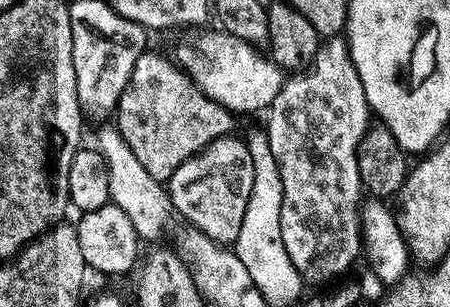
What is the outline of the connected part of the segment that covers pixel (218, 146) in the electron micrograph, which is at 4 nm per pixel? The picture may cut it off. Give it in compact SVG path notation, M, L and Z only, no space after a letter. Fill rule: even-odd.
M227 134L222 135L220 139L211 141L198 155L192 155L190 159L183 161L183 165L179 165L179 169L175 169L175 173L167 181L169 196L177 212L191 225L195 225L200 231L207 233L207 237L211 237L211 241L222 245L233 245L236 238L239 237L244 210L251 194L253 177L253 165L248 145L244 138L233 138L232 134Z

